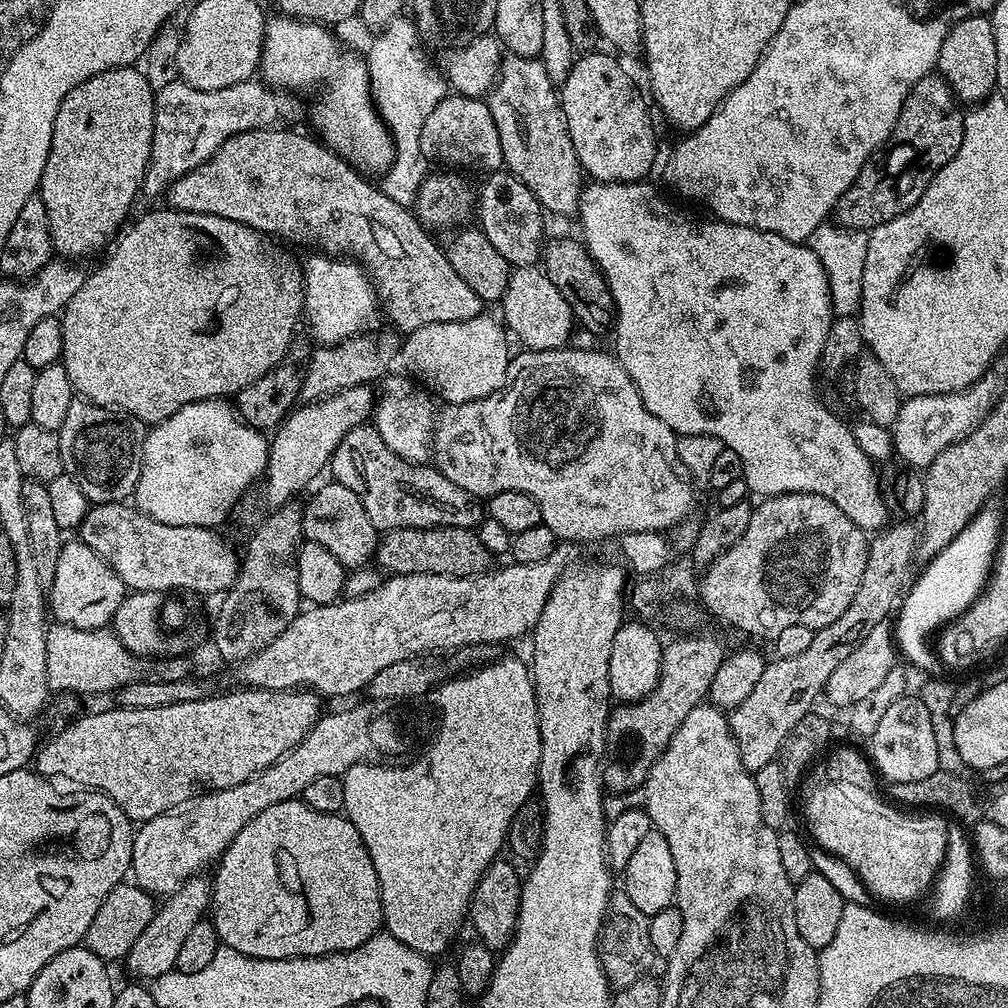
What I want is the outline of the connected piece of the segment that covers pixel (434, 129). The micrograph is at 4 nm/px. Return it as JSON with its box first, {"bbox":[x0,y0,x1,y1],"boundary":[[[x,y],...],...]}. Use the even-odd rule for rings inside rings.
{"bbox":[422,94,504,174],"boundary":[[[449,94],[434,108],[426,126],[422,126],[422,150],[425,161],[437,160],[437,165],[452,170],[473,168],[476,172],[491,174],[504,168],[502,138],[498,138],[498,126],[494,126],[494,114],[487,103],[475,96]]]}

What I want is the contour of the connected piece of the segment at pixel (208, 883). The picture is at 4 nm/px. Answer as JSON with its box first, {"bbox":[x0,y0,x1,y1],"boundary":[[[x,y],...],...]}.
{"bbox":[126,878,212,982],"boundary":[[[193,878],[187,880],[177,892],[172,893],[157,907],[150,926],[139,936],[138,942],[130,946],[126,957],[129,977],[140,982],[151,982],[166,972],[171,972],[178,962],[178,953],[182,951],[182,942],[186,942],[190,930],[198,926],[200,920],[205,919],[212,902],[212,880]]]}

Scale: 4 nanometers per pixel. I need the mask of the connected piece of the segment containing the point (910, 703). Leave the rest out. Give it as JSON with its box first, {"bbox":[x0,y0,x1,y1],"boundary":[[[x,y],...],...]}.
{"bbox":[870,694,940,785],"boundary":[[[905,694],[891,702],[885,714],[879,719],[877,729],[870,737],[870,743],[872,743],[871,763],[884,780],[888,779],[889,785],[918,782],[940,771],[938,742],[934,742],[934,726],[930,726],[930,710],[926,710],[919,695]]]}

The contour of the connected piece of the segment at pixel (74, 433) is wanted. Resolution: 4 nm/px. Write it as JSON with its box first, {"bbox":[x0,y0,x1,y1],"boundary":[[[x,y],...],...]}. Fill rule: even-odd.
{"bbox":[59,398,146,505],"boundary":[[[76,398],[59,434],[64,471],[82,486],[82,494],[86,494],[93,505],[119,504],[135,493],[144,461],[146,435],[146,425],[137,416]]]}

